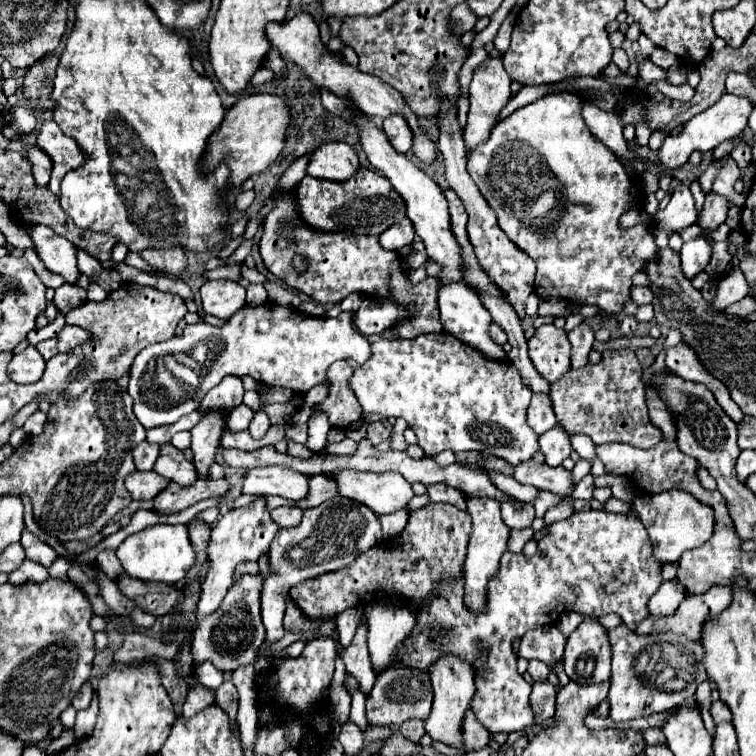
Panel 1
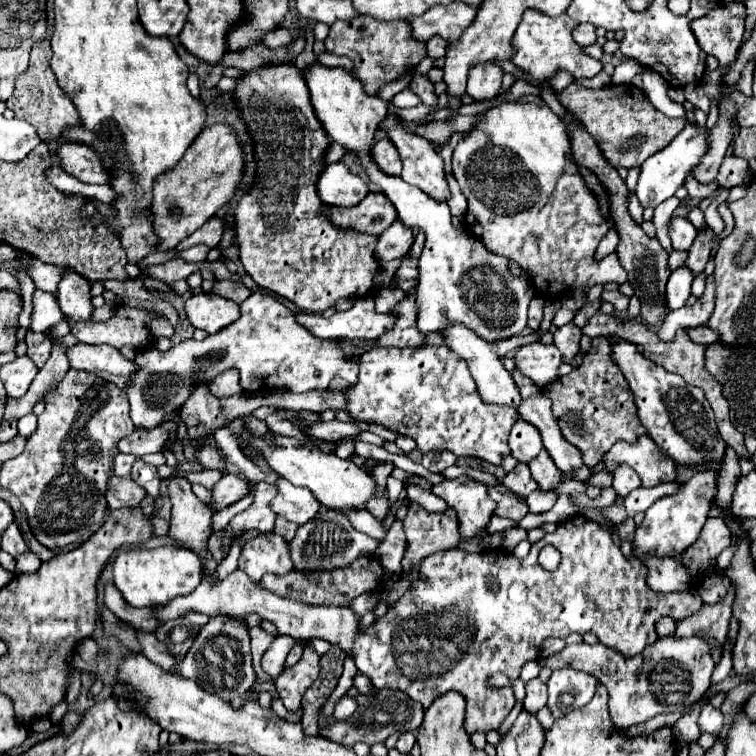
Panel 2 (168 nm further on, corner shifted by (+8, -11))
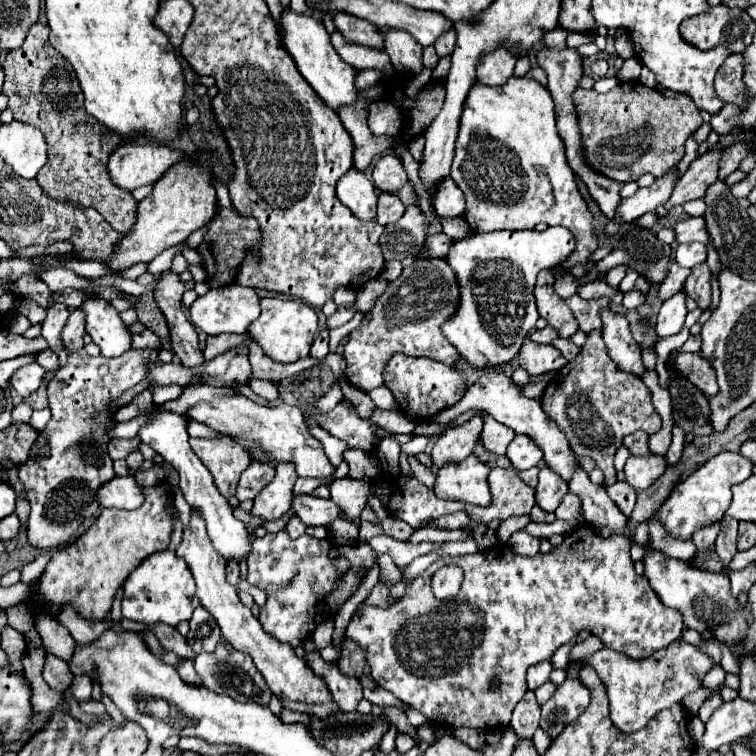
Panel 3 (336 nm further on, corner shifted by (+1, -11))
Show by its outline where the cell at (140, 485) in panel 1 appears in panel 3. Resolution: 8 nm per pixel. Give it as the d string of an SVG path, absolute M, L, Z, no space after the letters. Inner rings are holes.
M132 475L114 477L98 489L98 503L114 509L136 509L142 505L142 491Z

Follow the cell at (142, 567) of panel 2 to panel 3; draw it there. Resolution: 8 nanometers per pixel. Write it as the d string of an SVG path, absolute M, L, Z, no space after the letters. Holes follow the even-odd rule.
M158 551L148 555L124 581L124 599L122 599L122 615L130 621L144 625L166 623L176 627L180 621L190 621L192 611L200 605L196 597L194 577L182 559L176 557L174 551Z

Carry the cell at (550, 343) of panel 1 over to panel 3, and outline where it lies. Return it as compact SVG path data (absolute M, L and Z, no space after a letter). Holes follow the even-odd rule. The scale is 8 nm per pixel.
M530 339L524 341L524 345L518 353L518 359L520 359L522 369L526 369L530 375L542 375L542 373L558 371L568 363L556 347L534 343Z

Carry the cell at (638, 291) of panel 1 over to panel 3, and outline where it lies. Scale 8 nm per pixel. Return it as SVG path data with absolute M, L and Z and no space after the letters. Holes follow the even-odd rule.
M594 279L578 287L576 291L582 299L600 299L600 297L614 297L616 291L606 283L606 279Z

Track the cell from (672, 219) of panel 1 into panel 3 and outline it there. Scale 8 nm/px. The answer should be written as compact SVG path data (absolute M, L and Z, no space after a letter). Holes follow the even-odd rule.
M688 243L676 249L676 263L686 269L694 269L706 261L706 245L704 243Z

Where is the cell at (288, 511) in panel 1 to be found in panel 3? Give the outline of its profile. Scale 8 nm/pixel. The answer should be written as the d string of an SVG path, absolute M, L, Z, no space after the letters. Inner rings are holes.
M292 517L290 523L286 525L286 531L288 531L288 535L290 535L292 539L296 539L296 537L300 537L300 535L306 533L306 525L304 525L298 517Z

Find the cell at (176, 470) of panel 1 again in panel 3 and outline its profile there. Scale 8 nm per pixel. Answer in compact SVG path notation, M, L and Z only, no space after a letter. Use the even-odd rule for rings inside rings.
M194 513L190 519L190 525L184 531L184 537L176 549L176 555L180 559L184 559L186 565L190 567L194 581L196 581L196 595L198 595L202 607L206 607L212 613L212 617L218 621L226 643L230 643L234 649L244 651L252 657L256 669L262 673L272 695L276 695L286 709L306 713L316 719L328 719L340 711L336 701L330 695L326 681L322 677L314 675L308 669L308 665L304 663L304 659L296 657L294 649L288 643L280 643L278 639L268 637L264 633L260 621L252 615L252 611L240 603L240 599L236 595L236 587L226 583L226 563L222 563L222 559L218 559L218 553L214 551L214 545L210 543L210 539L206 535L206 523L202 523L202 519L198 519L198 515L194 515Z

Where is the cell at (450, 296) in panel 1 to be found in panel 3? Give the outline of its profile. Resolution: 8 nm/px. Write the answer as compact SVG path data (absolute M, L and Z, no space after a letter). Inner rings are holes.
M486 369L482 373L482 377L478 379L478 383L472 385L466 391L466 395L454 407L440 411L440 415L434 415L430 419L430 423L446 425L446 423L450 423L452 419L456 419L458 415L462 415L470 409L484 409L488 415L492 415L496 421L512 427L516 433L528 435L542 449L546 467L550 467L558 477L562 477L566 483L570 483L574 471L580 467L580 461L574 457L574 451L570 449L570 443L568 443L566 435L562 435L558 425L552 419L546 417L546 413L542 411L542 407L536 399L522 397L522 391L510 383L510 379L502 373L502 369ZM470 393L480 393L480 395L470 395Z

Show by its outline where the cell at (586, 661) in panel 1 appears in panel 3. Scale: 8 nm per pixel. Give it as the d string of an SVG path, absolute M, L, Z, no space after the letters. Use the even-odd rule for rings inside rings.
M568 677L558 687L554 697L546 705L542 705L540 727L544 731L548 731L550 739L560 735L562 729L566 727L566 723L572 723L574 719L578 719L578 715L582 715L582 711L590 703L588 697L590 697L590 691L586 691L586 687L582 687L580 679Z

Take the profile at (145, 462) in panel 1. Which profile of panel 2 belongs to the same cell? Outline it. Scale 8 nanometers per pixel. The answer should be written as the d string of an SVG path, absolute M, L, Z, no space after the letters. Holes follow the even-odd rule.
M119 453L119 455L115 457L115 469L113 469L113 473L119 475L119 477L127 477L127 475L131 473L133 463L135 463L135 457L133 457L133 455Z

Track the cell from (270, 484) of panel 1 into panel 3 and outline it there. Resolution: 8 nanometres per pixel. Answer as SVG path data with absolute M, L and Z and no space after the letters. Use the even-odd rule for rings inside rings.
M296 495L292 501L294 513L302 519L306 525L324 525L328 527L336 519L346 519L354 525L360 525L360 519L348 517L332 499L318 499L312 495Z

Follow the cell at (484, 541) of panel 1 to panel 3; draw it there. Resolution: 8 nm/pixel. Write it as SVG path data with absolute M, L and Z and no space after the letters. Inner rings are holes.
M468 455L460 463L446 463L436 473L434 493L438 499L464 501L472 505L490 503L488 489L488 473L490 469L476 459L476 455Z

